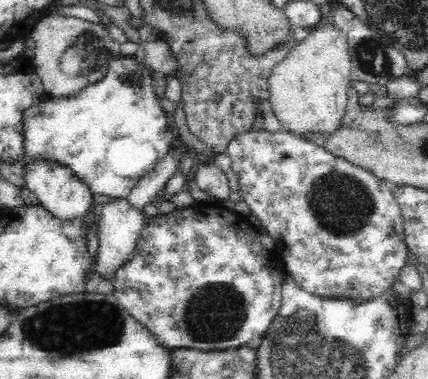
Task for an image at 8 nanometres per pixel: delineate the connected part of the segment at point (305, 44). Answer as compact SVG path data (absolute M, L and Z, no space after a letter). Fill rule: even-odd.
M323 22L271 69L267 77L271 112L288 133L331 136L341 128L351 80L346 38L332 23Z

